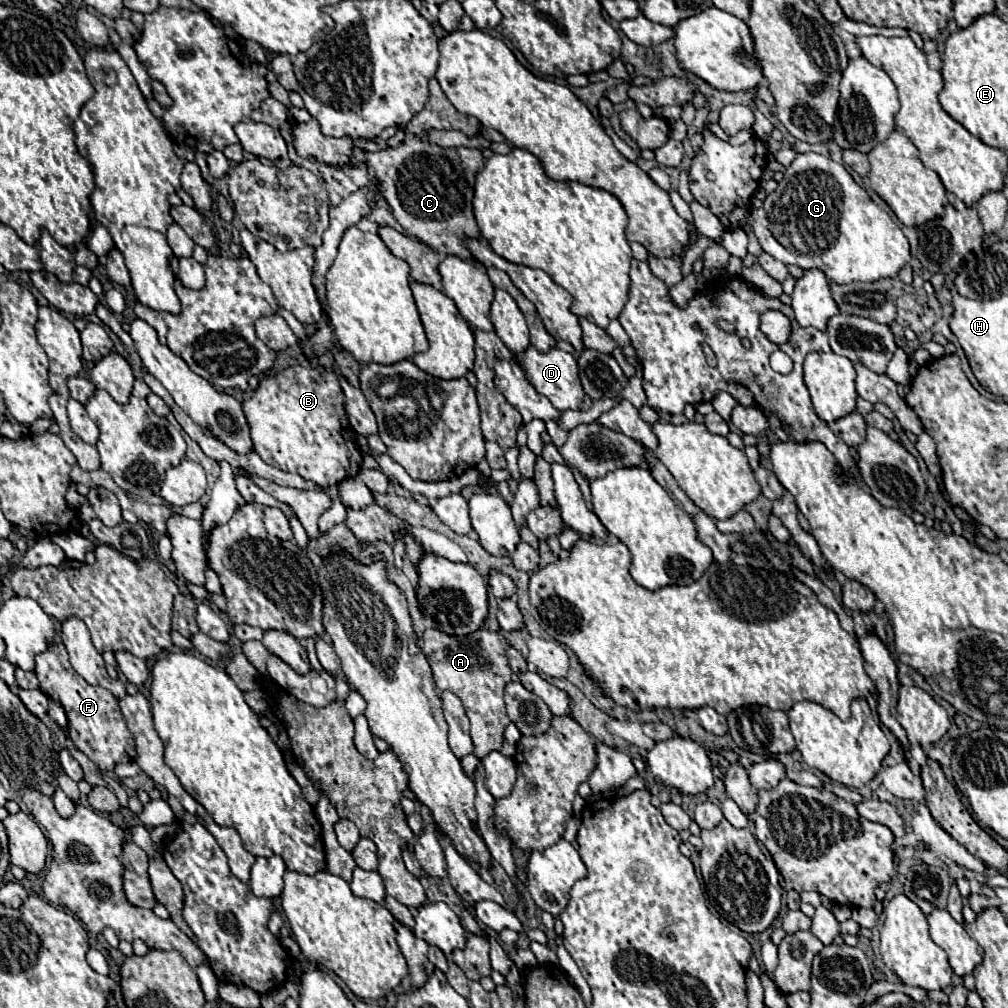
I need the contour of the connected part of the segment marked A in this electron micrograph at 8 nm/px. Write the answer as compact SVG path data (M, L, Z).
M428 628L422 636L422 652L432 668L432 678L438 690L456 694L470 720L470 736L474 742L472 754L482 760L492 750L502 750L504 730L510 724L504 706L504 686L510 680L510 666L504 656L508 642L502 642L496 632L476 630L468 636L448 636L440 630Z

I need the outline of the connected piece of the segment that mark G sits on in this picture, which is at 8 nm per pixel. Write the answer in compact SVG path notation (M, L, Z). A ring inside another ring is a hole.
M816 152L798 154L794 158L794 162L784 172L784 180L772 194L768 194L764 206L760 210L752 210L748 224L758 236L758 242L764 252L784 264L796 264L804 270L820 268L836 284L848 284L854 280L874 282L880 278L894 278L912 258L908 238L888 216L888 212L870 200L866 190L862 190L852 180L852 176L842 164L836 164L832 158Z

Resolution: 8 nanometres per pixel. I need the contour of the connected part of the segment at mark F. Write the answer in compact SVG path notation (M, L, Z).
M52 644L48 652L36 656L36 676L40 680L40 690L64 706L68 716L68 734L74 746L84 752L102 772L114 770L118 764L132 762L136 758L134 736L130 734L126 720L118 708L118 700L112 692L100 686L90 686L82 676L78 676L70 662L64 644Z

